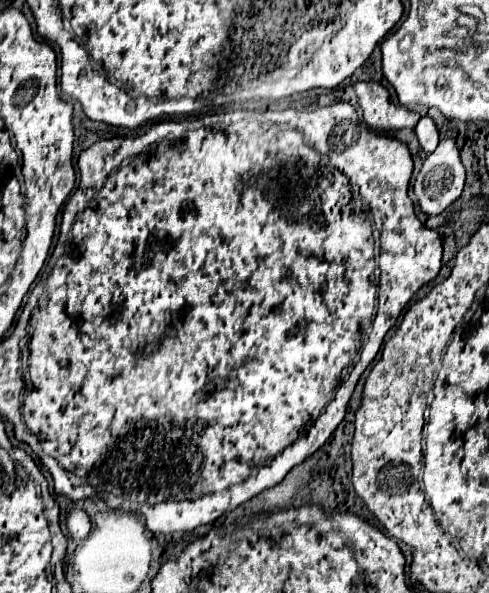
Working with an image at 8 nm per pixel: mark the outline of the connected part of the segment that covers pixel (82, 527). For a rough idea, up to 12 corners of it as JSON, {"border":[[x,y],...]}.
{"border":[[83,510],[67,516],[67,530],[75,542],[91,532],[91,520]]}

